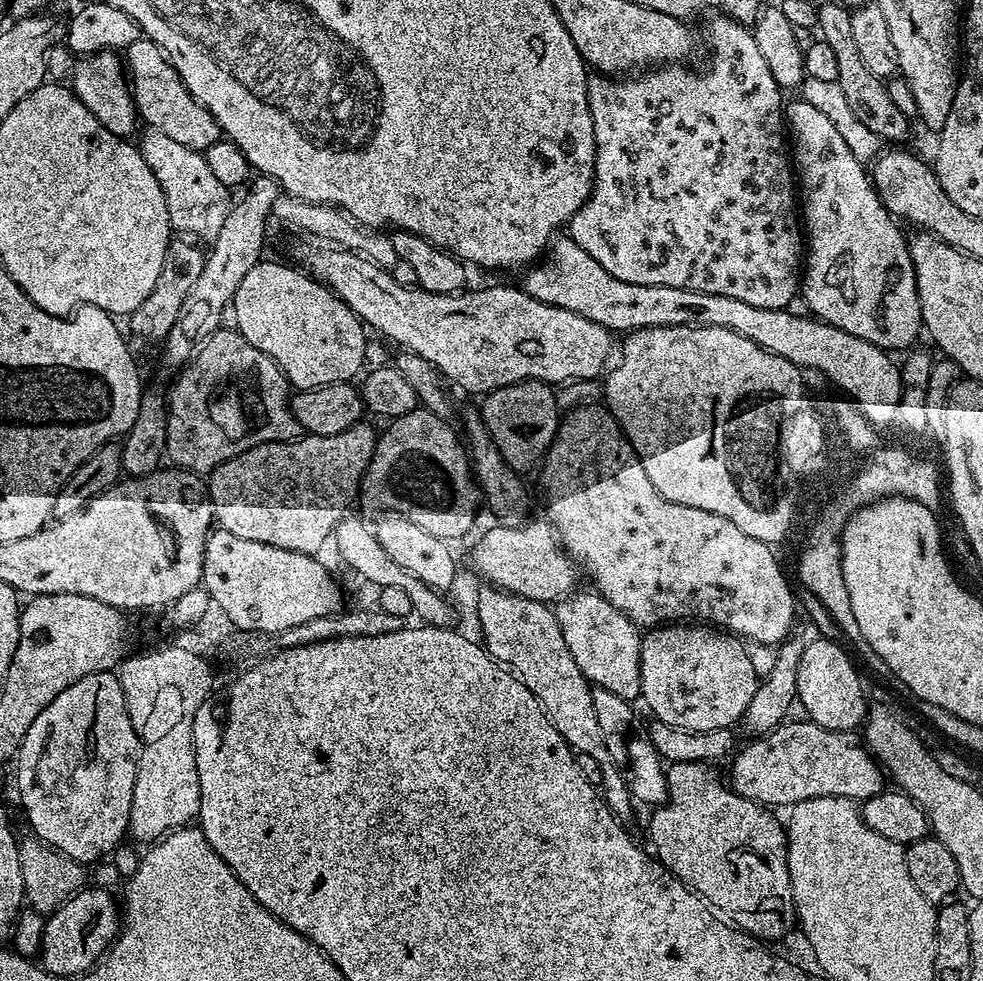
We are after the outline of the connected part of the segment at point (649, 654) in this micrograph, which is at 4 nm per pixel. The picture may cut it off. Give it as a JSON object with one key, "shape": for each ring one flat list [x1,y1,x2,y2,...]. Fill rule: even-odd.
{"shape":[[669,622,645,631,640,637,640,690,643,703,648,703,657,721,672,727,698,732,733,727,743,717,746,706,750,706,757,683,747,647,735,635,715,626,705,626,700,622]]}

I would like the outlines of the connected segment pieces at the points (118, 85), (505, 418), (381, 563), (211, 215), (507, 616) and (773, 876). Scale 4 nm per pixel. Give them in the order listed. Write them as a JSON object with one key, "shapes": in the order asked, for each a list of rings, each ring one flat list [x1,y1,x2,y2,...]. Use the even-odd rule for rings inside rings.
{"shapes":[[[115,51,93,52,90,56,81,56,73,63,70,77,70,87,76,93,76,97,116,136,131,137,137,131,138,113,136,99,132,96,132,85,126,71,126,64,120,60]],[[525,380,522,384,511,384,489,392,483,397,483,400,484,424,488,427,488,432,492,435,492,440,498,446,505,462,517,470,525,470,524,468,530,467,531,464,539,465,543,461,548,447,552,445,552,439,556,437,558,407,555,391,542,380]],[[346,514,338,523,334,533,334,544,336,540,336,552,361,576,364,580,376,584,377,589,386,586,398,586,404,593,410,597,410,606,413,613,418,617,421,616,423,623,428,626,448,626,453,622,452,608,444,601,445,593,443,591,432,588,426,582,420,580,414,574,410,574,406,570,402,570,402,566,398,566,398,562,394,562,394,558,390,558,386,554,386,550,382,550,382,546,378,546,378,538,375,531,371,527,368,528,353,514]],[[145,127,143,131,139,133,138,147,142,158,146,158,146,166,154,170,154,178,158,178,162,194,166,194,166,210,173,229,204,242,213,241,231,212,233,193,213,175,204,152,195,152,190,150,190,146,182,146,182,142,174,142,174,138,162,134,162,130,157,128]],[[484,586,476,600,476,620,480,623,480,632,484,635,482,644,488,655,520,677,530,694,534,694,534,698,544,707,544,713,548,715,558,734,562,734,573,753,590,754,590,758,598,758,598,767,602,770,602,795,608,803,608,809,615,816,627,818,634,807,632,793,629,792,614,758,610,758,610,750,606,750,602,730,598,727,598,714,594,710,593,685,589,684,582,670,578,670,578,665,566,646,566,638,562,638,555,611,543,600,531,600,525,596,515,596,512,592,503,592,495,586]],[[678,761,669,763,666,771,668,774,668,799,655,809,656,812,648,820,648,836,652,839,651,851,654,853,655,859,659,861,663,867,667,868,673,876,686,885,689,890,697,892,699,896,703,896,717,913,723,914,736,927,748,933,753,938,759,938,761,941,776,940,779,936,784,936,788,932,788,927,793,927,796,920,796,909,792,903,792,883,790,882,790,870,788,869,788,837,786,828,783,823,780,824,771,816,769,809,765,805,754,802,750,798,742,798,727,783,720,781,720,776,715,772,715,767,709,766,707,763,698,761]]]}

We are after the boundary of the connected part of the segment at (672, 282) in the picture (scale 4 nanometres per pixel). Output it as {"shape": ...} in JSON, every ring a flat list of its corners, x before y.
{"shape":[[717,14,712,21,704,28,704,40,708,43,708,48,712,51,712,57,708,60,708,69,705,72,691,72,684,68,683,63,672,62,667,66,657,67,649,71,645,80,628,80,632,78,613,78,608,74,592,74,588,78,588,101,590,102,590,114,594,122,594,142,596,143,596,169,592,179,592,192,586,198,586,202,573,214,571,220,566,225,567,235,572,237,602,270,614,274,614,278,622,278,622,282,631,284,641,284,642,286,674,286,682,290,694,290,702,294,722,294,726,298,738,298,738,302,750,302,750,306,762,306,763,308,783,308,789,307,788,303,798,296,798,269,802,264,802,224,798,219,798,192,794,187,794,168,790,163,790,152,786,147,786,121,780,104,782,90,778,82,774,82,774,74,770,74,770,66,766,66,766,58,762,58,762,53,758,51,758,42,754,42,751,31,745,25,739,24,737,20,731,20,728,16]]}

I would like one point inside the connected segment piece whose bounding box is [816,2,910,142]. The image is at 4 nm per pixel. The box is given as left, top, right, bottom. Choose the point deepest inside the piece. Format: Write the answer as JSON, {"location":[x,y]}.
{"location":[867,95]}

